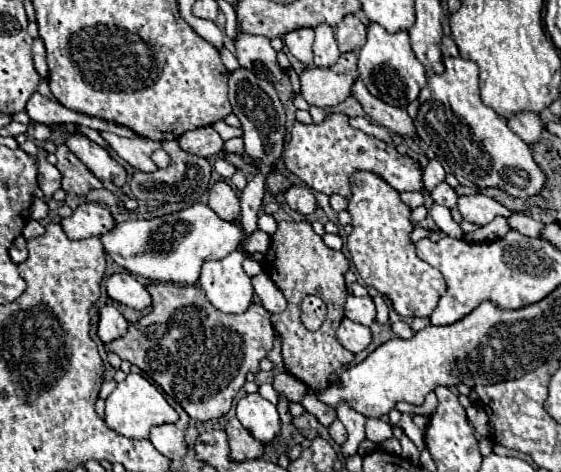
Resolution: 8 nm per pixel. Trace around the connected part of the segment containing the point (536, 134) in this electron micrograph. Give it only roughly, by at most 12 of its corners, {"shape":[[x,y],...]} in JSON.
{"shape":[[534,112],[510,116],[508,128],[526,144],[540,138],[542,122]]}

